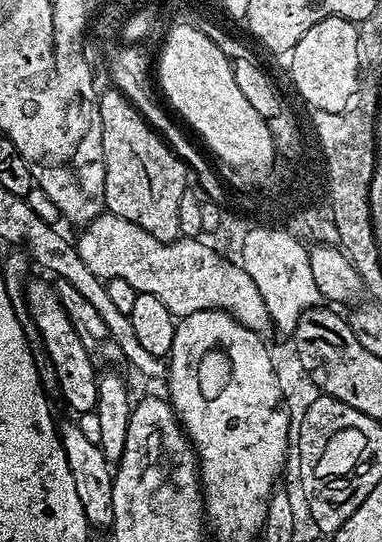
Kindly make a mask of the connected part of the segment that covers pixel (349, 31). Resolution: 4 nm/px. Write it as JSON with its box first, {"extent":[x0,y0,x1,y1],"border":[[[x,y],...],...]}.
{"extent":[289,17,360,111],"border":[[[326,17],[321,23],[313,23],[301,39],[297,39],[297,47],[289,54],[291,60],[291,81],[303,101],[308,101],[311,109],[328,111],[342,109],[347,96],[351,93],[351,85],[355,85],[355,56],[360,53],[359,25],[344,17]]]}

